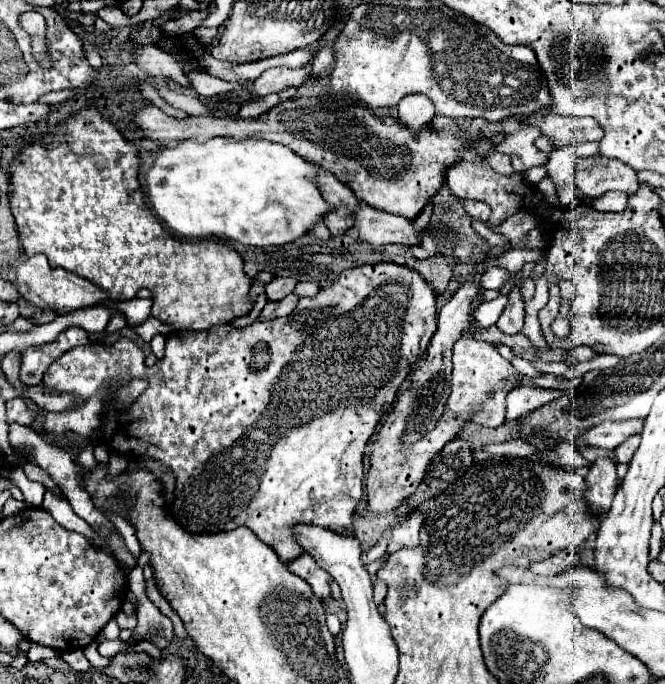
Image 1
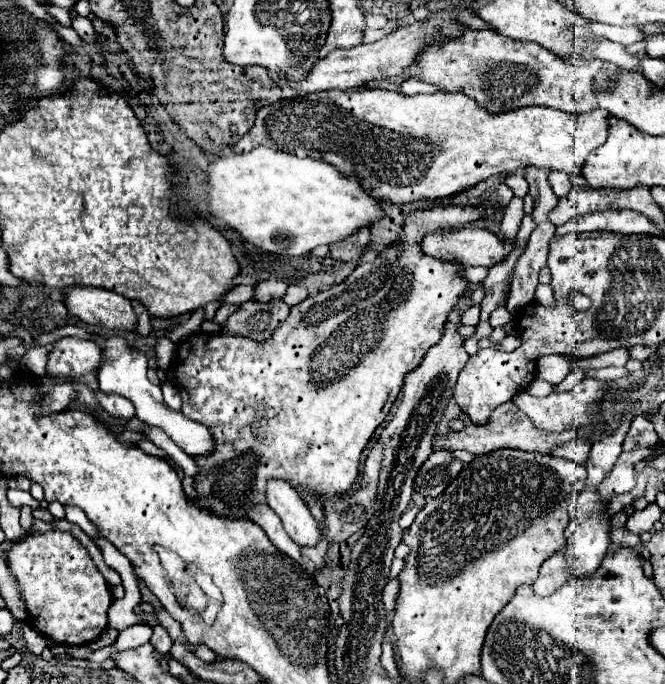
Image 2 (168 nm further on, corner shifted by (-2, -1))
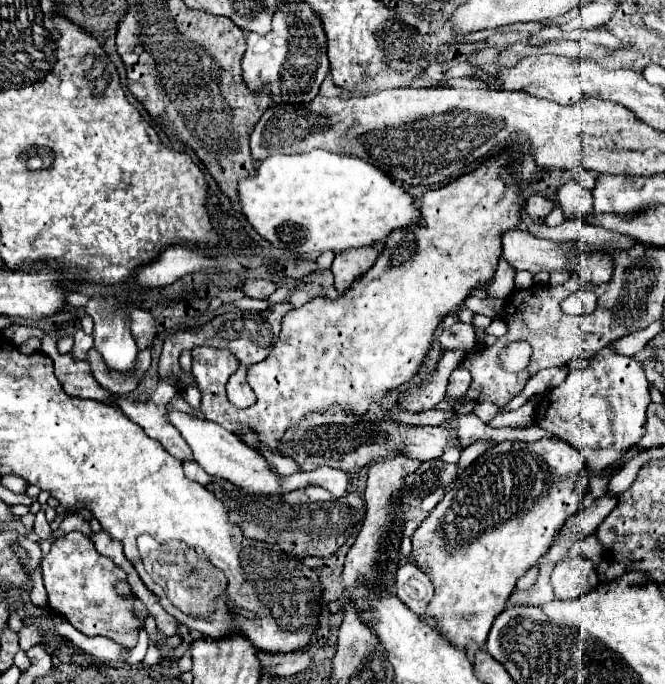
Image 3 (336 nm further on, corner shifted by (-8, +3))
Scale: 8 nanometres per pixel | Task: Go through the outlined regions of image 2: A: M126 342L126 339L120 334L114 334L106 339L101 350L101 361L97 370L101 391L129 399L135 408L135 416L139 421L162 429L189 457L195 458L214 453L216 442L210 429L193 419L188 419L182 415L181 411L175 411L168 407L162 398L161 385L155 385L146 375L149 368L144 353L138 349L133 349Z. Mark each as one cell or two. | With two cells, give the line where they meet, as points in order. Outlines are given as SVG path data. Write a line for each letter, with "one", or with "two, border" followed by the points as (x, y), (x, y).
A: one

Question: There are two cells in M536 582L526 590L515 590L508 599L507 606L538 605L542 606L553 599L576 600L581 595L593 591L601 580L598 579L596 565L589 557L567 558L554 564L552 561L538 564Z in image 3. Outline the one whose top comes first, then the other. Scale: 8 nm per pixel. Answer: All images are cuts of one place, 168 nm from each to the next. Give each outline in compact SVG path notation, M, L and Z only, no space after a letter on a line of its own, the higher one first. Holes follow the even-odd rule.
M566 557L556 563L552 571L551 586L554 588L555 598L578 599L595 589L601 581L598 576L596 565L589 557Z
M552 561L538 564L536 582L526 590L515 590L508 599L507 606L538 605L542 606L555 599L551 576L555 564Z

